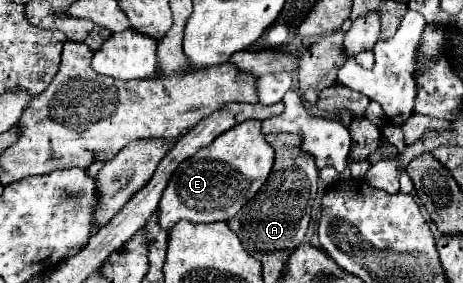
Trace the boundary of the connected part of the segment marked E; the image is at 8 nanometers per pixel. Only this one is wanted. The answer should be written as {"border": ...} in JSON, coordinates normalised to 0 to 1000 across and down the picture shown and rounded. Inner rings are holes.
{"border":[[[521,431],[521,445],[490,459],[460,509],[387,580],[343,714],[343,799],[365,820],[395,770],[413,784],[499,777],[559,678],[585,608],[585,587],[590,523],[564,473],[564,431]]]}

